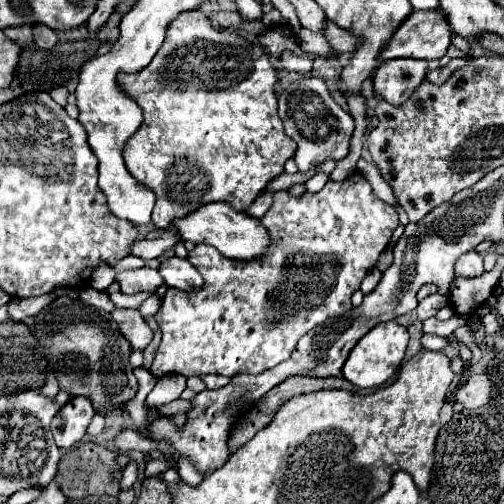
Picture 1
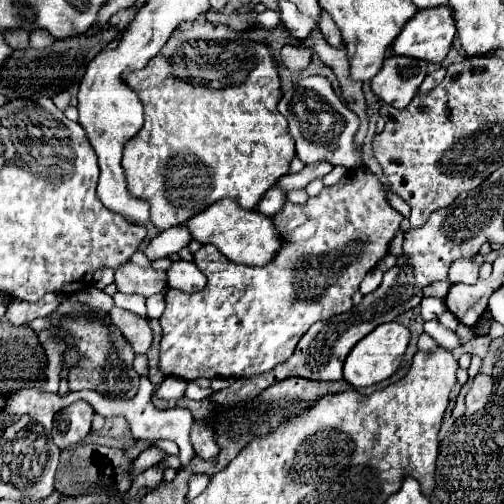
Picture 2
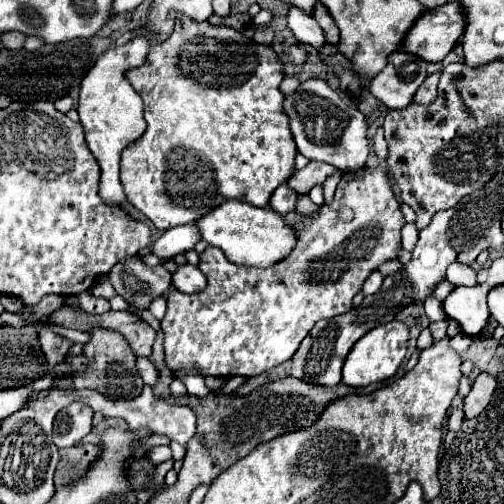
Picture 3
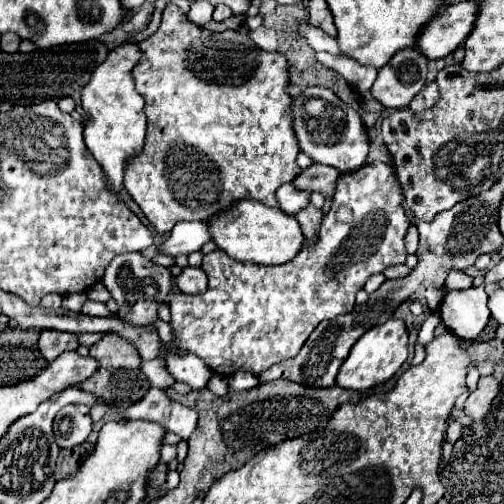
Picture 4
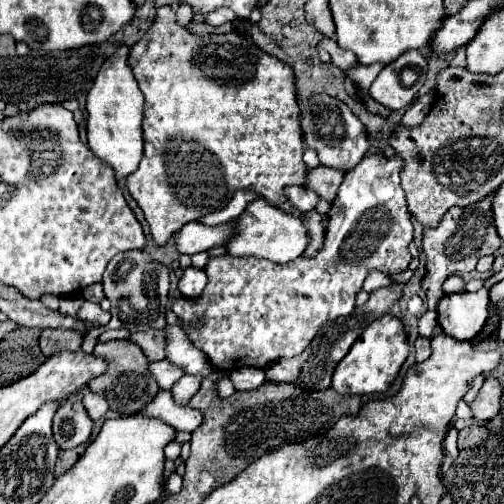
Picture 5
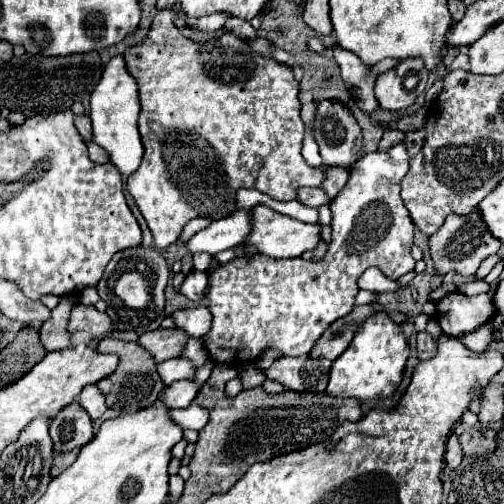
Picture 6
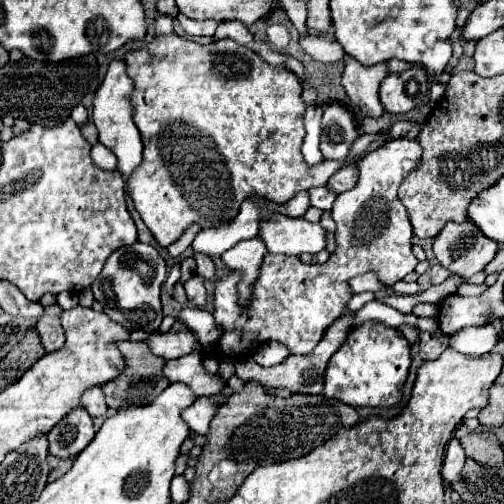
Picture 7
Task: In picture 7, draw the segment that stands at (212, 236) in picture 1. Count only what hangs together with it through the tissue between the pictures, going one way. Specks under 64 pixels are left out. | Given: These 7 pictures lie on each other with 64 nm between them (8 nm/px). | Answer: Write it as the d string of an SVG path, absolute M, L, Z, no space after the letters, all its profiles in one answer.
M272 212L268 218L260 220L258 238L266 244L270 254L300 256L304 252L318 254L326 248L326 232L320 224L290 218L280 212Z

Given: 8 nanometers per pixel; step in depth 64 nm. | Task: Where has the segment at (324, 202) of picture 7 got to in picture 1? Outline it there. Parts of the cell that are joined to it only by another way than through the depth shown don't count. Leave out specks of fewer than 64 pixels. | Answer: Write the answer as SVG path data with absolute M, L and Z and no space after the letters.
M264 192L264 194L260 194L260 196L252 202L252 206L246 210L246 214L252 216L252 218L260 218L260 216L266 214L266 210L268 210L270 206L272 206L272 194L270 194L270 192Z

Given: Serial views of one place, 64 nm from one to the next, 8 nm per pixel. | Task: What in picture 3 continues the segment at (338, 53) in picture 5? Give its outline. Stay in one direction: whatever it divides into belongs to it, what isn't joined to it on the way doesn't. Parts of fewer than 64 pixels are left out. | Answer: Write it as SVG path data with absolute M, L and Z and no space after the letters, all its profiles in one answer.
M288 6L286 18L288 18L288 26L294 32L294 36L298 38L298 42L302 42L302 44L308 42L314 48L320 48L326 42L324 34L320 32L320 26L316 24L316 20L312 16L308 16L306 12L302 12L300 8Z

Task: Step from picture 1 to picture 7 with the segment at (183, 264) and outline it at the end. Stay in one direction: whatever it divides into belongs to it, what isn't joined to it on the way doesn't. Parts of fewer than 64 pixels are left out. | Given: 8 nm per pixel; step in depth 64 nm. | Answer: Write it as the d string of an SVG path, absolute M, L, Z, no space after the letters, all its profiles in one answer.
M194 274L186 284L184 284L184 290L186 290L186 296L188 296L188 302L196 304L196 306L204 306L206 304L206 288L204 288L204 280Z

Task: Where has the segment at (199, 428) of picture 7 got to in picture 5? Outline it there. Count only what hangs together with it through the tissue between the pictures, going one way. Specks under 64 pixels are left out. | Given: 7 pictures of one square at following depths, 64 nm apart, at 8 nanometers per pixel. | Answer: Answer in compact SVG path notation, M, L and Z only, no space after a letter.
M158 390L158 394L136 414L142 414L146 418L158 418L168 426L176 428L176 432L194 432L202 422L200 410L176 404L168 390Z

